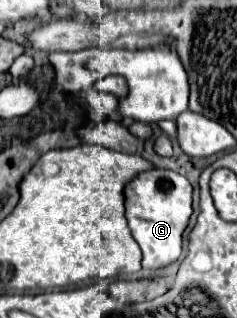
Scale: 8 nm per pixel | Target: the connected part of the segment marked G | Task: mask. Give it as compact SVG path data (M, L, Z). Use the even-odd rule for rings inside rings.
M152 168L136 174L124 188L126 220L144 254L144 268L162 268L182 252L182 232L192 214L192 186L174 170Z

